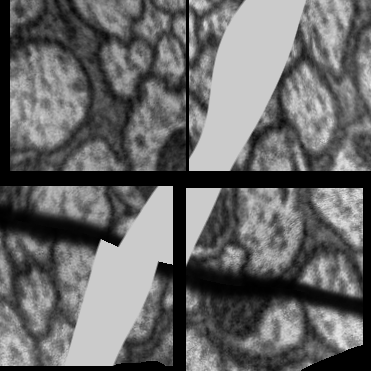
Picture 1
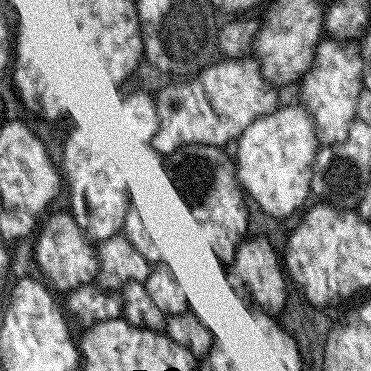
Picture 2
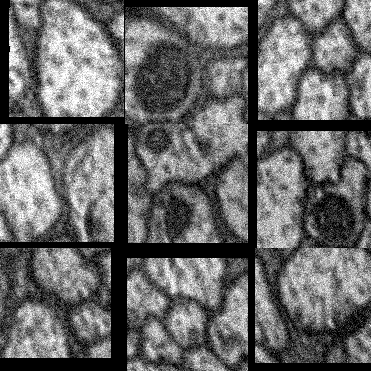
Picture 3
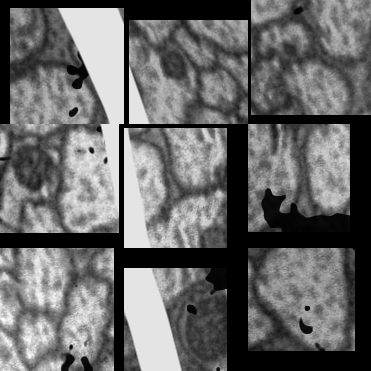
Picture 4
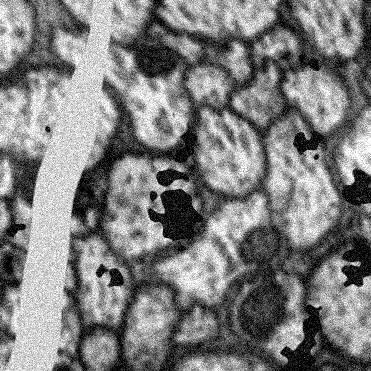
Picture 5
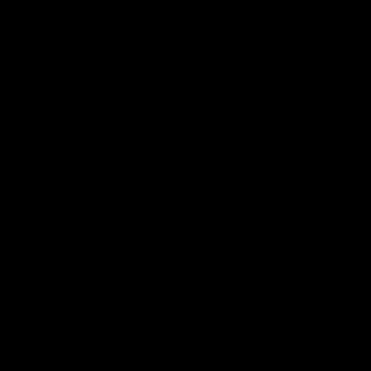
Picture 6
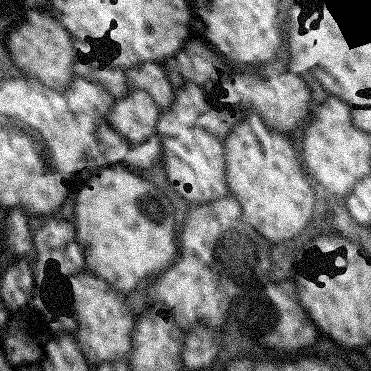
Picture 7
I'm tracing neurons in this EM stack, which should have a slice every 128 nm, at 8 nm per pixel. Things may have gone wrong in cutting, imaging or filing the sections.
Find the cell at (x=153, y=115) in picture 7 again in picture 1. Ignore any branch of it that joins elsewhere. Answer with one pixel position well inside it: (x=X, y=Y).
(x=171, y=59)

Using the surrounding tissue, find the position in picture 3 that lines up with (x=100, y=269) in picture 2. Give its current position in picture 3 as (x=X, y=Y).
(x=102, y=284)

